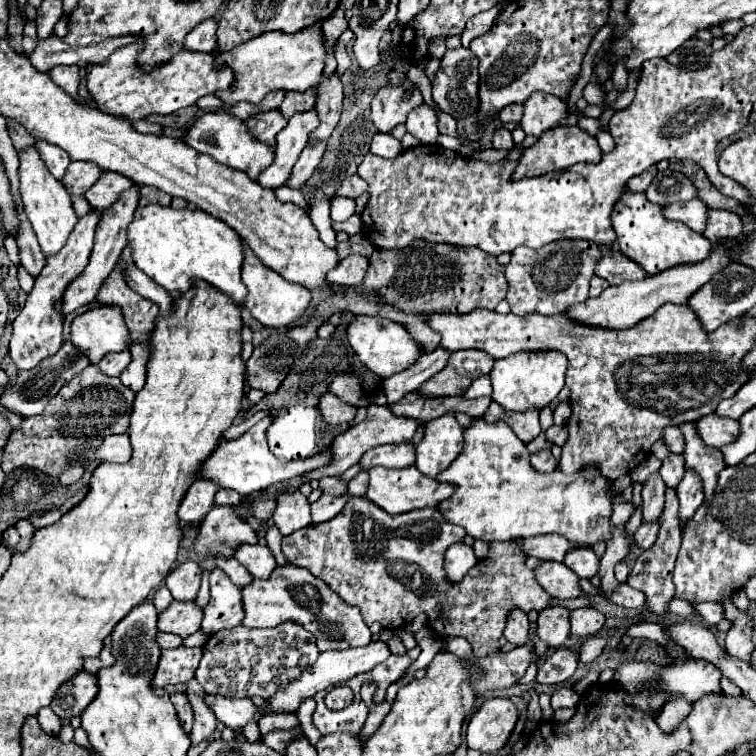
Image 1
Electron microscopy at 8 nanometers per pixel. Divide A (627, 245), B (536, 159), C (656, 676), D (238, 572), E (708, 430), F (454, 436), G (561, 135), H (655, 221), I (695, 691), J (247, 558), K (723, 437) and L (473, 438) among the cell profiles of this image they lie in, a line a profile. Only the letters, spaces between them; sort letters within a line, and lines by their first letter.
A H
B G
C I
D
E K
F
J
L

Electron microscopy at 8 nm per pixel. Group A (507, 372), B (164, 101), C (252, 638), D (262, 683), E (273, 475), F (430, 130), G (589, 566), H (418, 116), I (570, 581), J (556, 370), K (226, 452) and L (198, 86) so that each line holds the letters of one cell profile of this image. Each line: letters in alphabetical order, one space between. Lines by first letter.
A J
B L
C D
E K
F H
G
I

